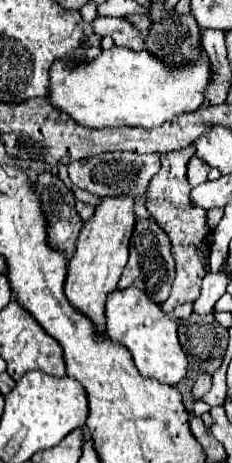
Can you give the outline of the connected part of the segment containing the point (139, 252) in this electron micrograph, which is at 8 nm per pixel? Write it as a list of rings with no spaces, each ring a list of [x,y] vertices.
[[[137,220],[129,244],[129,262],[121,274],[119,288],[135,286],[143,290],[149,298],[153,298],[157,304],[161,304],[169,296],[173,278],[175,278],[175,262],[171,256],[171,242],[167,240],[165,232],[153,220]]]

